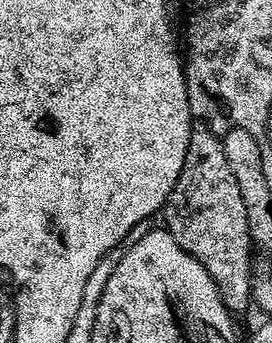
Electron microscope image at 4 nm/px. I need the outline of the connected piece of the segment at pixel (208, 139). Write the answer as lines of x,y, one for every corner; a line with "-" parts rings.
204,125
194,126
187,145
187,157
183,157
183,169
179,169
179,177
165,202
164,215
164,230
169,231
181,248
203,265
203,269
207,269
225,308
238,313
251,307
255,251
249,237
247,209
216,130

